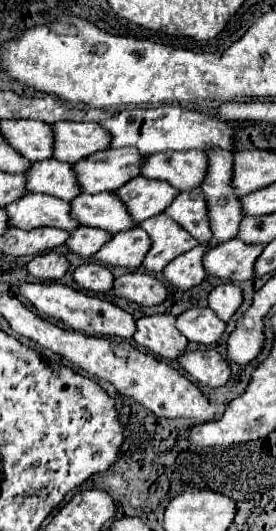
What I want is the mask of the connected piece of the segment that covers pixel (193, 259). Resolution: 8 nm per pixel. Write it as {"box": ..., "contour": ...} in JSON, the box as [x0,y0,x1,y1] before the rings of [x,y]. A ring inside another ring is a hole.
{"box":[163,241,215,291],"contour":[[[209,241],[205,245],[199,245],[191,251],[187,251],[185,255],[179,255],[177,259],[173,259],[165,269],[163,275],[167,279],[167,283],[171,287],[177,287],[181,291],[193,289],[197,287],[203,279],[205,279],[205,267],[203,267],[203,255],[209,247],[213,247],[215,243]]]}

